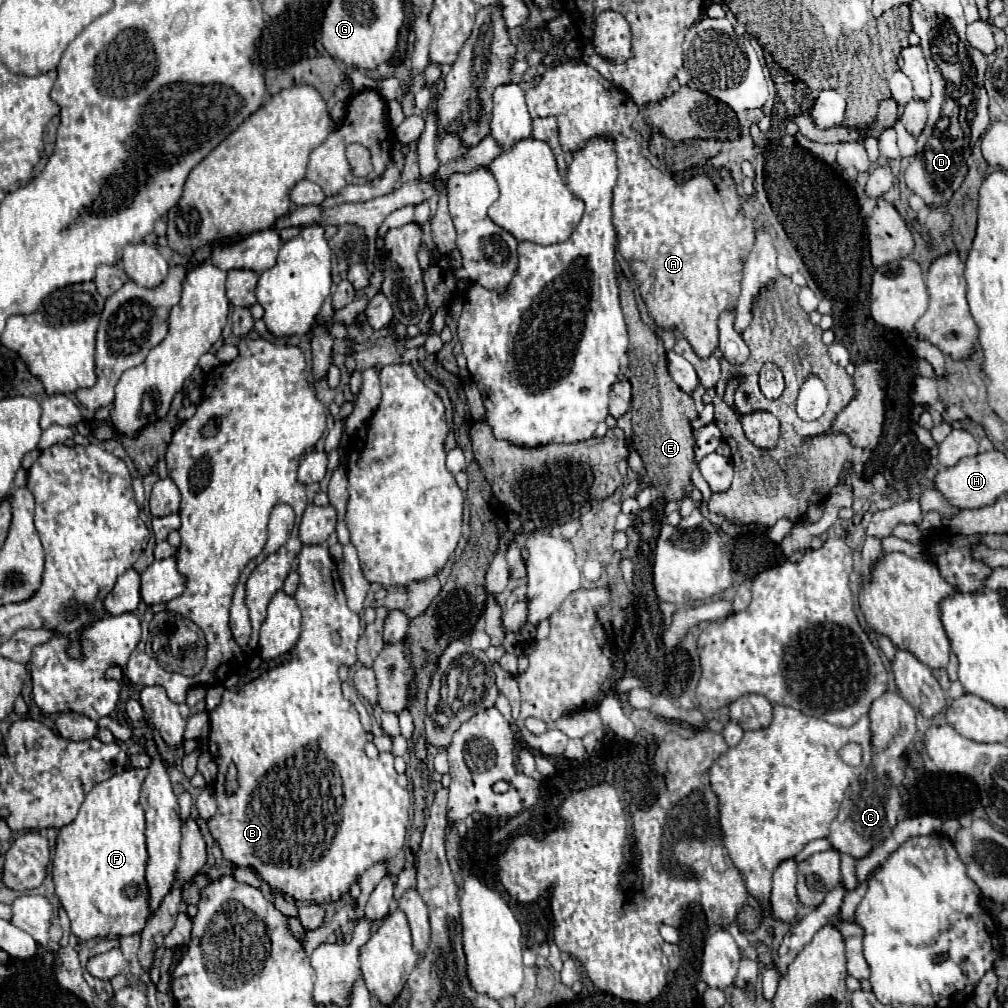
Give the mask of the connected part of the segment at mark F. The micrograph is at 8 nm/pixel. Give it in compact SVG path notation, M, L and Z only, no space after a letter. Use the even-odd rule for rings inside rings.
M145 768L123 770L105 782L93 786L85 796L85 802L77 818L63 826L57 834L57 846L53 856L53 882L57 884L57 896L71 920L71 932L81 938L107 938L107 936L131 936L139 934L149 918L147 910L147 848L145 848L145 814L139 804L139 790L147 776Z

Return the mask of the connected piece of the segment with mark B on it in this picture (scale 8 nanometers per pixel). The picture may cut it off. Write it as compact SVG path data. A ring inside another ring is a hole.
M319 544L319 546L303 546L301 554L299 554L299 568L297 568L301 582L297 588L297 606L301 608L303 614L303 632L301 638L297 642L297 646L291 650L291 660L285 666L277 666L269 672L265 672L263 676L259 676L257 680L249 682L243 686L243 690L231 694L231 690L225 690L221 696L221 704L209 714L211 720L211 732L209 732L209 752L217 764L217 778L215 778L215 798L217 798L217 814L213 818L207 820L207 828L211 832L211 836L219 842L223 856L227 860L231 860L235 866L251 866L267 884L271 890L279 890L285 896L293 898L295 902L335 902L339 900L343 894L349 892L349 888L353 884L357 884L359 876L371 868L377 862L389 862L391 858L397 856L397 852L403 848L405 844L405 836L407 836L407 826L409 826L409 806L411 806L411 796L405 788L401 788L397 784L397 772L393 768L393 754L391 752L381 752L375 760L367 758L365 754L365 742L367 742L367 732L363 730L361 722L359 722L359 714L355 710L355 706L343 698L341 692L341 680L339 680L339 666L353 666L357 662L357 654L355 654L355 646L357 646L357 638L361 636L361 618L359 614L351 612L347 608L345 602L345 594L343 594L343 584L337 572L337 564L333 562L333 558L329 556L327 546ZM331 632L339 632L341 636L341 644L333 644L331 640ZM229 764L237 766L239 772L239 790L233 796L225 794L225 772L229 768Z

